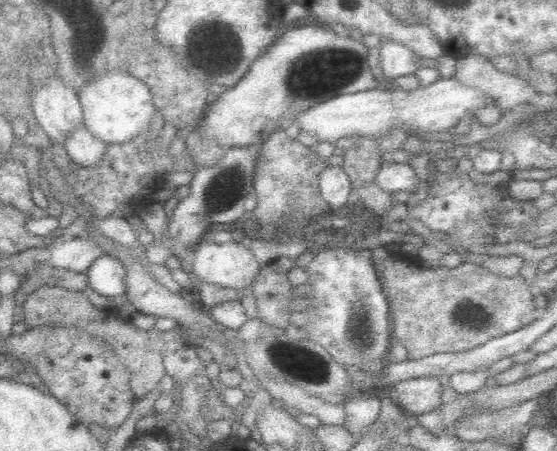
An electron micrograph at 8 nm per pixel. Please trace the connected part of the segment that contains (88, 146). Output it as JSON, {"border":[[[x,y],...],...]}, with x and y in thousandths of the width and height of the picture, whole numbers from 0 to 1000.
{"border":[[[151,279],[133,288],[113,324],[126,341],[126,353],[147,368],[169,368],[176,355],[183,355],[183,341],[190,333],[190,319],[172,310]]]}

